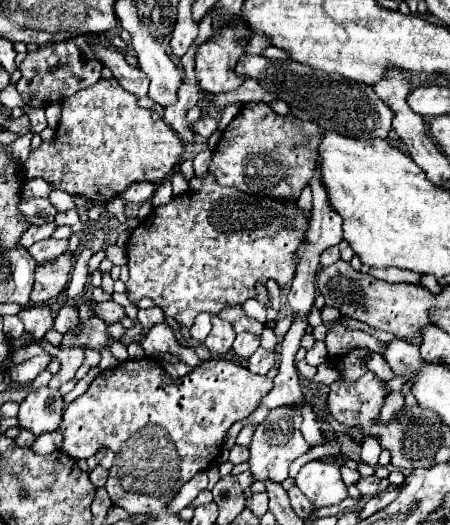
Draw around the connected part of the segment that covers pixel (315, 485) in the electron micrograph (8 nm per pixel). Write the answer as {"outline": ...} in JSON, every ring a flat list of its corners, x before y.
{"outline":[[324,462,304,464,296,476,296,486,314,504,314,508,340,504,348,496,340,468]]}

